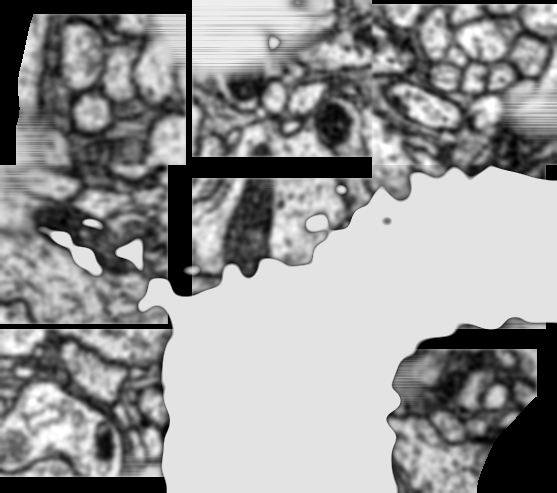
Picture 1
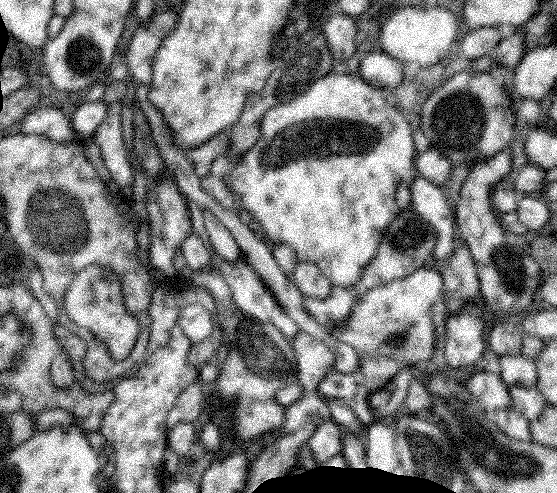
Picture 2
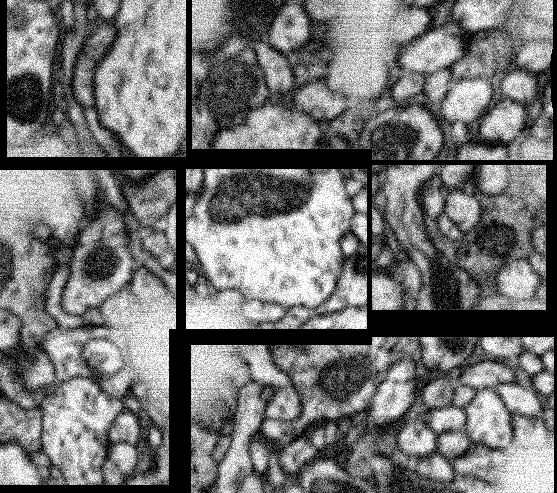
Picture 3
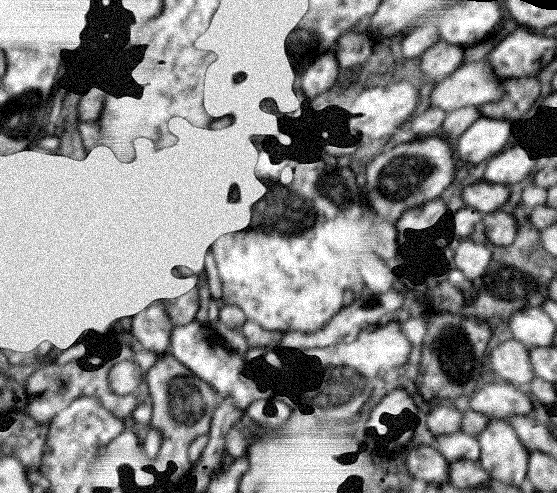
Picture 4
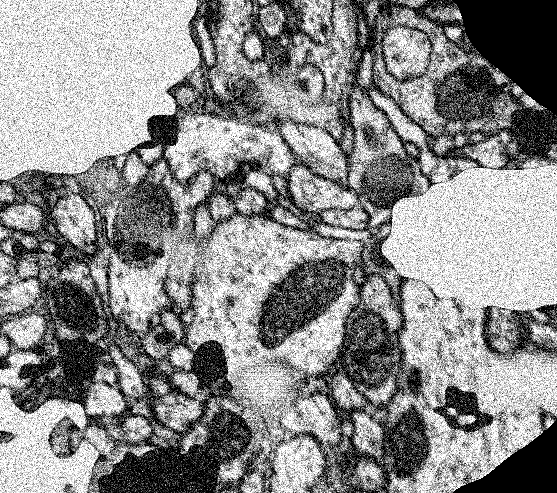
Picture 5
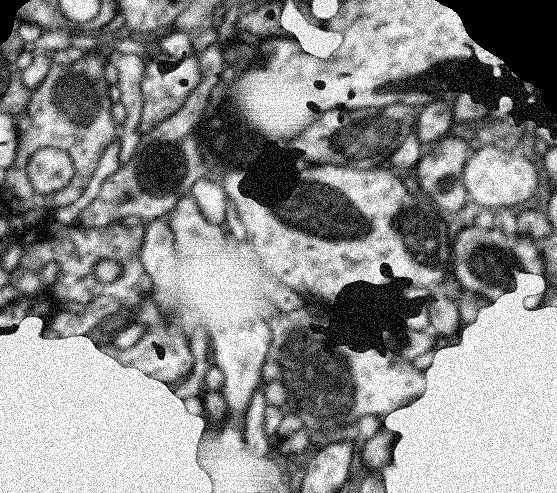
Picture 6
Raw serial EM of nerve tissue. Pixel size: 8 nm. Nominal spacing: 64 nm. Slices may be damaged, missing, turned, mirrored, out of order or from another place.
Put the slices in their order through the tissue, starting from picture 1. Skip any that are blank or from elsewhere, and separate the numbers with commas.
1, 2, 3, 4, 5, 6

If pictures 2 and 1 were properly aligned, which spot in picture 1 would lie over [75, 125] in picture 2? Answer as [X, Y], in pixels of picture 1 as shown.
[155, 449]

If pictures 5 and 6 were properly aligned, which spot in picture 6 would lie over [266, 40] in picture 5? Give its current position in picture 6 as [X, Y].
[97, 330]

